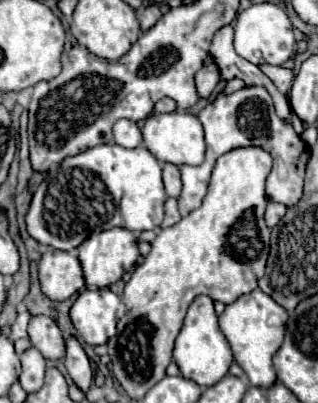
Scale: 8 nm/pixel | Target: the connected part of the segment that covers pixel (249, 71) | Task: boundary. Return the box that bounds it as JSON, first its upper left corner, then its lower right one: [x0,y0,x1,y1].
[210,25,290,123]

